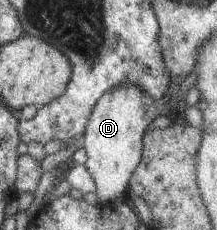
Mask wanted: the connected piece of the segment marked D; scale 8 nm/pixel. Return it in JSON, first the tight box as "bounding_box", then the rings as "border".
{"bounding_box":[79,86,166,205],"border":[[[119,86],[103,94],[94,105],[88,117],[84,134],[80,138],[79,146],[84,149],[87,156],[84,166],[88,169],[92,181],[94,181],[96,187],[94,193],[98,197],[100,205],[111,204],[116,199],[128,196],[128,181],[142,157],[143,134],[147,131],[148,125],[162,114],[163,105],[166,101],[166,97],[162,97],[160,100],[151,99],[135,86]]]}

